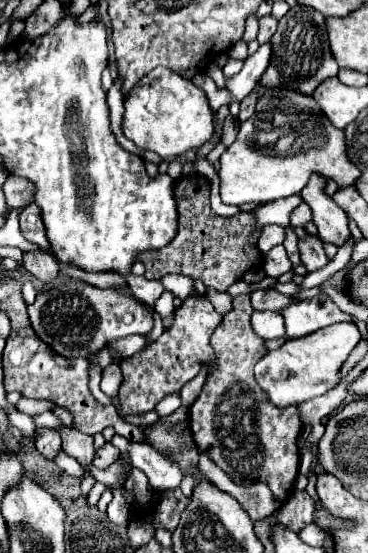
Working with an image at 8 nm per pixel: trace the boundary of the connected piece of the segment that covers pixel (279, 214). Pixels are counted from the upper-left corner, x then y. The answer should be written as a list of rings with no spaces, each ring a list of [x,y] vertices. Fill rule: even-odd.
[[[294,194],[290,198],[282,198],[278,202],[269,202],[253,212],[256,218],[256,229],[250,236],[250,242],[256,243],[261,235],[262,228],[266,225],[280,224],[280,226],[288,226],[290,224],[290,212],[302,202],[300,194]]]

